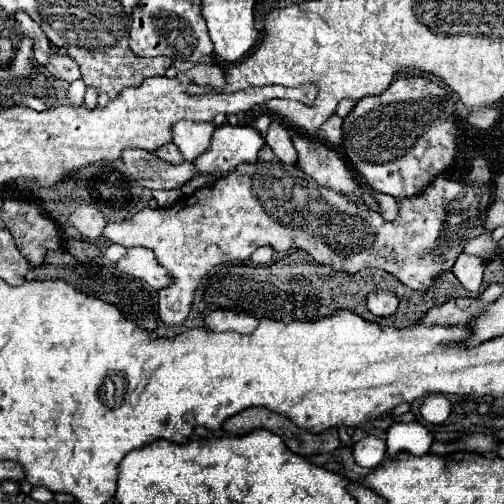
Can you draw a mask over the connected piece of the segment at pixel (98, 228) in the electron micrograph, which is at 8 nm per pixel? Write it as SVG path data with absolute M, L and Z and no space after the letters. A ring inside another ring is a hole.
M81 203L73 215L71 215L73 227L85 237L85 239L99 239L105 229L105 217L93 203Z

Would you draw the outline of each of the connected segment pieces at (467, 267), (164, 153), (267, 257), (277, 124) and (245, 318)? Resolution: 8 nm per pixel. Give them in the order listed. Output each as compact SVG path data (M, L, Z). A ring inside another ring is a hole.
M459 255L455 265L453 265L453 273L457 275L457 279L461 281L461 285L467 291L477 291L481 287L483 281L483 269L485 269L485 261L473 255Z
M173 143L163 145L163 147L157 151L157 155L159 155L161 159L165 159L167 163L171 163L171 165L181 165L181 163L185 161L185 159L181 157L181 153L179 153L177 145L173 145Z
M269 245L259 247L259 249L251 255L251 261L257 263L257 265L265 265L265 263L269 263L271 259L273 259L273 247L269 247Z
M273 121L271 123L271 127L269 127L269 131L267 131L267 135L265 135L265 143L273 149L273 153L279 157L279 161L283 161L283 163L291 163L291 165L295 165L295 161L297 161L297 151L295 151L295 147L293 147L293 143L291 143L291 135L289 135L289 129L281 123L281 121Z
M227 309L213 311L205 317L205 327L213 331L237 331L237 333L251 333L257 327L257 319L245 313L235 313Z

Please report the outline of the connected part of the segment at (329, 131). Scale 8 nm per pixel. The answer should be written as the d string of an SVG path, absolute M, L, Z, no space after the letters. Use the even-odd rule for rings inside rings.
M335 113L331 115L323 125L321 125L321 133L325 137L325 141L331 147L339 147L341 145L341 117Z

